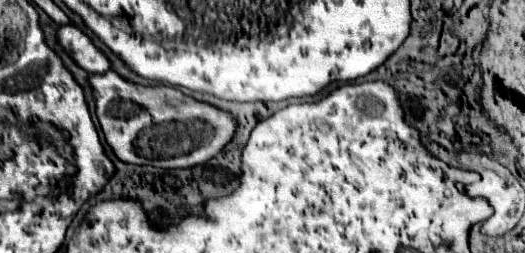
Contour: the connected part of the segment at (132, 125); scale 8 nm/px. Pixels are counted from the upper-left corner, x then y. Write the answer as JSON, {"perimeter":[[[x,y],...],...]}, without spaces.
{"perimeter":[[[112,70],[104,74],[90,74],[88,84],[94,94],[96,116],[102,126],[104,138],[112,148],[114,156],[126,164],[144,164],[154,168],[192,168],[216,156],[232,140],[232,134],[236,132],[236,120],[232,118],[232,114],[216,110],[214,106],[198,102],[194,98],[188,98],[172,86],[136,86],[122,80]]]}

